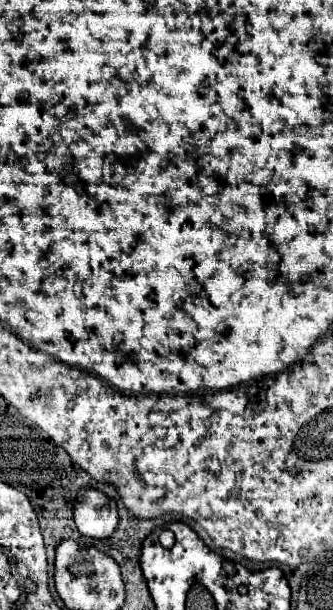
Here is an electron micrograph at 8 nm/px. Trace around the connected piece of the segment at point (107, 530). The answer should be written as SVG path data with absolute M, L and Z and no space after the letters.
M88 489L74 509L74 523L86 537L106 539L118 525L116 501L102 491Z

